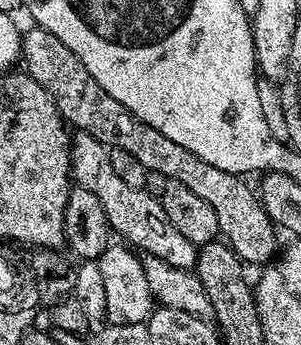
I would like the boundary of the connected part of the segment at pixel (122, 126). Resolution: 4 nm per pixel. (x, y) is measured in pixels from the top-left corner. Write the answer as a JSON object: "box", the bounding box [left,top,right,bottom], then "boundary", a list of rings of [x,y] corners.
{"box":[21,26,278,266],"boundary":[[[36,26],[30,29],[30,32],[24,33],[21,42],[24,71],[35,78],[43,90],[47,90],[66,125],[73,127],[74,124],[77,132],[91,134],[91,138],[108,149],[127,150],[127,154],[143,162],[148,172],[163,174],[168,180],[178,180],[198,198],[203,198],[203,202],[209,203],[215,210],[215,218],[219,218],[219,233],[225,243],[246,265],[265,266],[278,255],[278,229],[266,214],[260,195],[254,189],[252,192],[238,173],[219,170],[219,166],[203,162],[203,158],[191,154],[191,150],[179,146],[179,142],[171,142],[171,138],[147,126],[147,122],[115,102],[115,98],[111,98],[111,94],[107,94],[107,90],[103,90],[91,74],[87,74],[87,66],[83,66],[83,62],[79,62],[79,58],[75,58],[75,54],[67,50],[59,38],[55,38],[55,34]]]}

